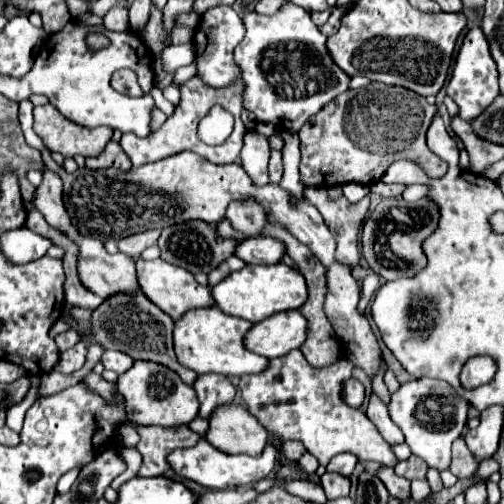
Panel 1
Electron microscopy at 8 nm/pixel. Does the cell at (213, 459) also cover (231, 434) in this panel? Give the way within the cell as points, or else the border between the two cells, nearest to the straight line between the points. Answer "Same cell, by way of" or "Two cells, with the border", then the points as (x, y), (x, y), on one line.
Two cells, with the border (204, 438), (206, 438), (208, 443), (211, 443), (216, 449), (224, 453), (251, 456), (260, 456), (264, 447), (270, 441)

